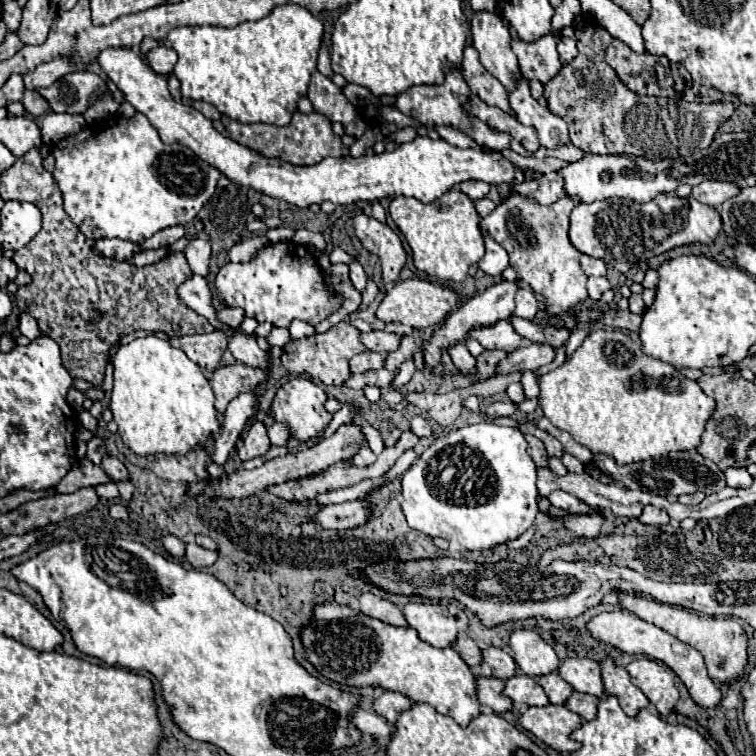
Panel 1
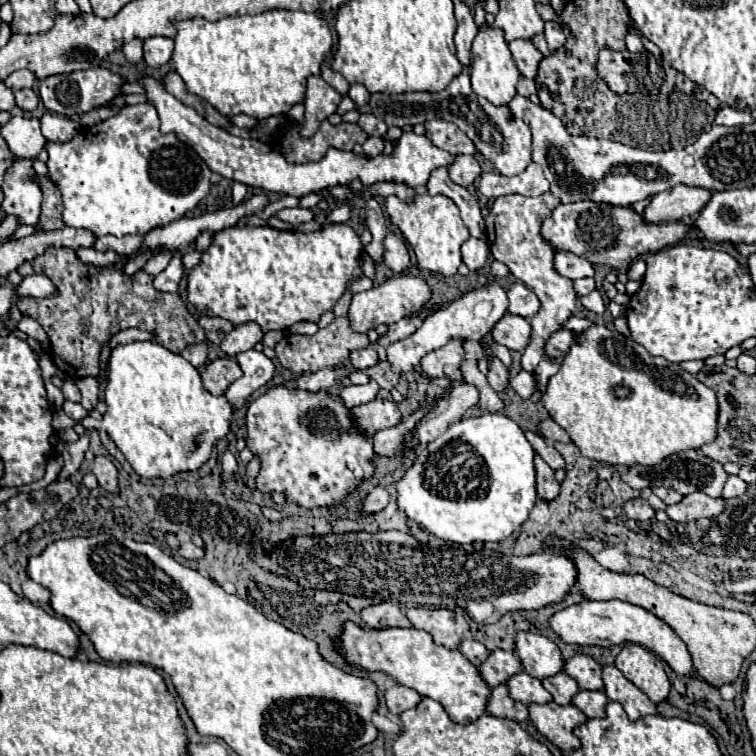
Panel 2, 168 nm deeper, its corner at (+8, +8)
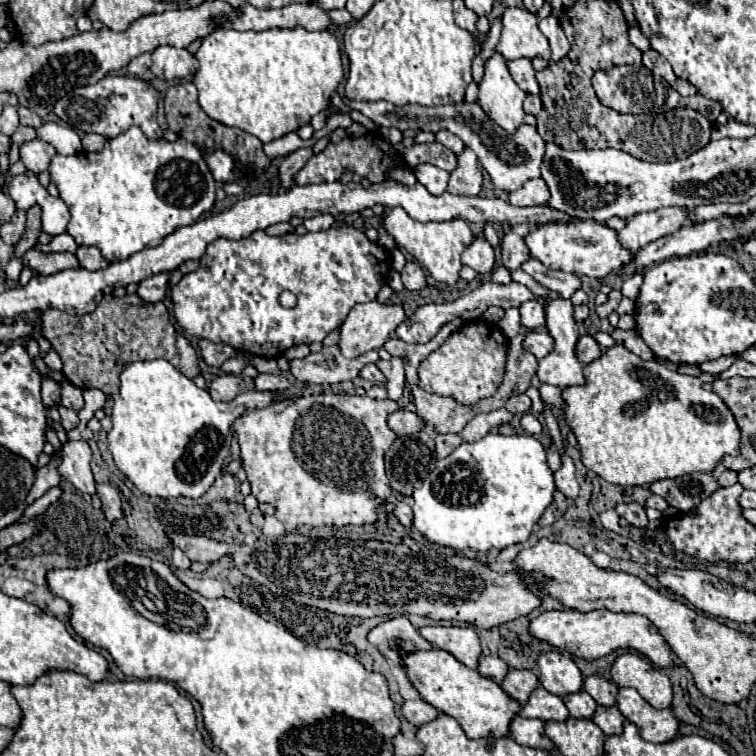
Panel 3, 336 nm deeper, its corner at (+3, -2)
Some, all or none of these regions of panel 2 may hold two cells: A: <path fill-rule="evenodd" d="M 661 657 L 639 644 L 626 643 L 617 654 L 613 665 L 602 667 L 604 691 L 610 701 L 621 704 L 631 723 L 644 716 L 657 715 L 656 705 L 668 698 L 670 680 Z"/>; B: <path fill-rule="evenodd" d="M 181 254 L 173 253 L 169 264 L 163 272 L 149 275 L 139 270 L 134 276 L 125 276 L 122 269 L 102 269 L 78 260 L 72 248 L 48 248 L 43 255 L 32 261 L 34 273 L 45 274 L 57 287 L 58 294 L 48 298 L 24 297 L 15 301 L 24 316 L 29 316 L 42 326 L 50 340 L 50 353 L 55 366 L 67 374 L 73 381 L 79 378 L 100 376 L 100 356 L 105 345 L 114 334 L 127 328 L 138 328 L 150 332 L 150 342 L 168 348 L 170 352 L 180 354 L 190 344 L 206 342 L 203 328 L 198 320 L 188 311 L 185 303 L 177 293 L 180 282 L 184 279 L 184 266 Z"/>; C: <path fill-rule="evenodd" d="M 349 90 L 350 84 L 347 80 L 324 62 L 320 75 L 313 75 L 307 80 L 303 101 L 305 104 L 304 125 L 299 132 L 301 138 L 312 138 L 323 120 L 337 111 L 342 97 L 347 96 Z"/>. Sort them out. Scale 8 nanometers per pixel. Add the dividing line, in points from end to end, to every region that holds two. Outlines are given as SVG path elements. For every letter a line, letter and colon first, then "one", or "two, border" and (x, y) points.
A: two, border (613, 664), (626, 679), (656, 704)
B: two, border (154, 275), (152, 285), (158, 291), (176, 293)
C: two, border (320, 75), (330, 87), (341, 97)

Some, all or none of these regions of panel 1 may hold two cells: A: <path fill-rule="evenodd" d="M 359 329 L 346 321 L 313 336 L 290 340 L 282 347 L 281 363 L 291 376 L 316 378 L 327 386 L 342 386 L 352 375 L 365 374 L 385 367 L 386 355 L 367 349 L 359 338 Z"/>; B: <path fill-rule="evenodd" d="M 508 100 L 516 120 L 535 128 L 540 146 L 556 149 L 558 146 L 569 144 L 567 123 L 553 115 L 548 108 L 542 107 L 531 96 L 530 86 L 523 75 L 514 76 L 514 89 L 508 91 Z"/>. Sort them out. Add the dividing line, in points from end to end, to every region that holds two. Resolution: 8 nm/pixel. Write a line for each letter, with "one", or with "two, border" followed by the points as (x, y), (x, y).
A: two, border (367, 349), (357, 353), (348, 362), (352, 374)
B: one

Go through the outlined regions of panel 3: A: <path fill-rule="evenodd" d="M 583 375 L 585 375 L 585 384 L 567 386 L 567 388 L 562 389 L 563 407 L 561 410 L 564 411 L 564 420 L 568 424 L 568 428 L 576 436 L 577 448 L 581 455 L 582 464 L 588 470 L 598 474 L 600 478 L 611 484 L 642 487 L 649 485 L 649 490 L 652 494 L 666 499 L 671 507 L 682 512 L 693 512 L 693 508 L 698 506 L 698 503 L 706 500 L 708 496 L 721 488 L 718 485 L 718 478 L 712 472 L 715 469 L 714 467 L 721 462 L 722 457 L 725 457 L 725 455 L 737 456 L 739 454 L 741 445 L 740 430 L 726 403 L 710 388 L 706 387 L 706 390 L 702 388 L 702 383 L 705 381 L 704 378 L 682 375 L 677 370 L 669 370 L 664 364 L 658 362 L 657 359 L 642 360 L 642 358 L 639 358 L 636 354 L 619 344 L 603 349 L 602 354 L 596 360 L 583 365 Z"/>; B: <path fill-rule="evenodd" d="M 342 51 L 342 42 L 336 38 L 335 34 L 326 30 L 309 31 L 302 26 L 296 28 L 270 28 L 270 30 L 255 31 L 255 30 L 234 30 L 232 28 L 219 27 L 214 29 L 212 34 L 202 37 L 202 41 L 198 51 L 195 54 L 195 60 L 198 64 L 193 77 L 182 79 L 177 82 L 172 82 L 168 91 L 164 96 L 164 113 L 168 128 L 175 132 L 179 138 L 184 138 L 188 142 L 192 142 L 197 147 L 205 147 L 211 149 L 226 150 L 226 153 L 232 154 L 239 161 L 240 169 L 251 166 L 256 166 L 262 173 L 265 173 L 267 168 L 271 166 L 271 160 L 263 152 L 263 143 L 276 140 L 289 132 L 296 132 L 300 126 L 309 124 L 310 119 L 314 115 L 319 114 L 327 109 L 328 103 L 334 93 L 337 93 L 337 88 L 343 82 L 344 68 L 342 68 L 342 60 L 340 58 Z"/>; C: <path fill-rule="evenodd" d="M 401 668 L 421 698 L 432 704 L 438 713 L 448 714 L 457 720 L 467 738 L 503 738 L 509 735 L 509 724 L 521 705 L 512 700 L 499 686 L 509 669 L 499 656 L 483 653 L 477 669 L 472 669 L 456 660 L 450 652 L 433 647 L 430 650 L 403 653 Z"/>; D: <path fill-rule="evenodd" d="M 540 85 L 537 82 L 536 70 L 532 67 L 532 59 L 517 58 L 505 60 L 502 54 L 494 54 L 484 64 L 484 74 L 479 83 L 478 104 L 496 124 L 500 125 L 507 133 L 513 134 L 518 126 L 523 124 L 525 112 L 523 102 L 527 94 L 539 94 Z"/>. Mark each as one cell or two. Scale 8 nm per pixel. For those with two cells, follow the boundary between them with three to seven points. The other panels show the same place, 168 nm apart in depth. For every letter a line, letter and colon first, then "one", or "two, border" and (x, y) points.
A: two, border (711, 472), (683, 473), (680, 476), (662, 478), (648, 484)
B: two, border (190, 78), (197, 92), (197, 104), (207, 115), (225, 125), (243, 129), (263, 142)
C: two, border (477, 669), (480, 674), (493, 679), (499, 684)
D: two, border (507, 61), (506, 64), (511, 77), (527, 93)

